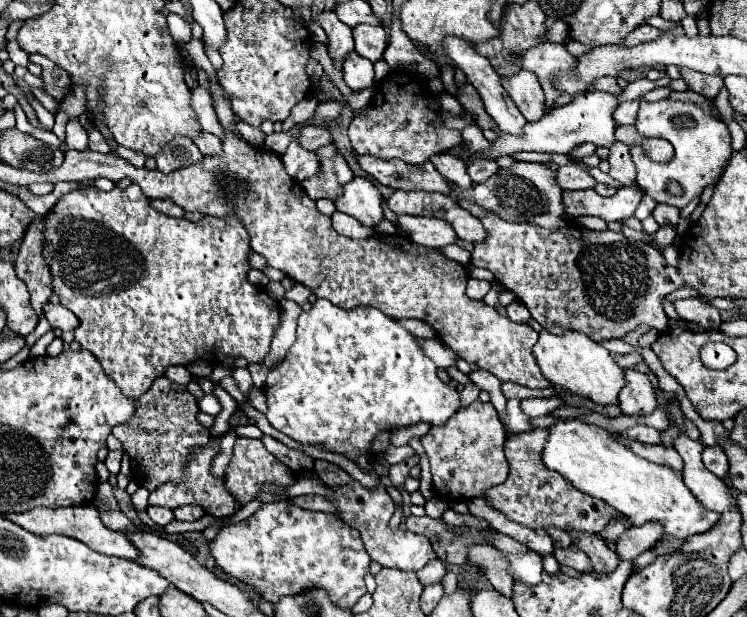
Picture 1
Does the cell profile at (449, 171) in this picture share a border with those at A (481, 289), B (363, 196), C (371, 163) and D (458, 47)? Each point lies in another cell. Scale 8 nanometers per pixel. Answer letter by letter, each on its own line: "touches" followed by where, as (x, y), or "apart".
A: apart
B: apart
C: touches (438, 171)
D: apart

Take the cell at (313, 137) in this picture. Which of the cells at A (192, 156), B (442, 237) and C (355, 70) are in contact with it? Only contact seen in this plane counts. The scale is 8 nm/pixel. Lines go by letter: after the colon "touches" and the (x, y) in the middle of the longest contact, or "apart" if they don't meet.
A: apart
B: apart
C: apart

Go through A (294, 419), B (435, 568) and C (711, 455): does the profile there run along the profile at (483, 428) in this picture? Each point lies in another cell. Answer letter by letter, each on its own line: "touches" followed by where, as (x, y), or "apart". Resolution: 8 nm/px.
A: touches (448, 418)
B: apart
C: apart

